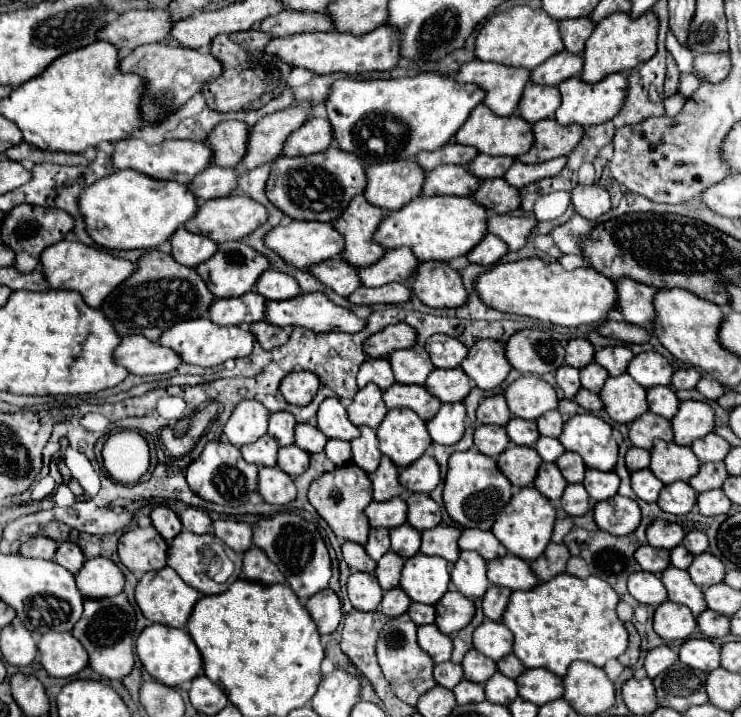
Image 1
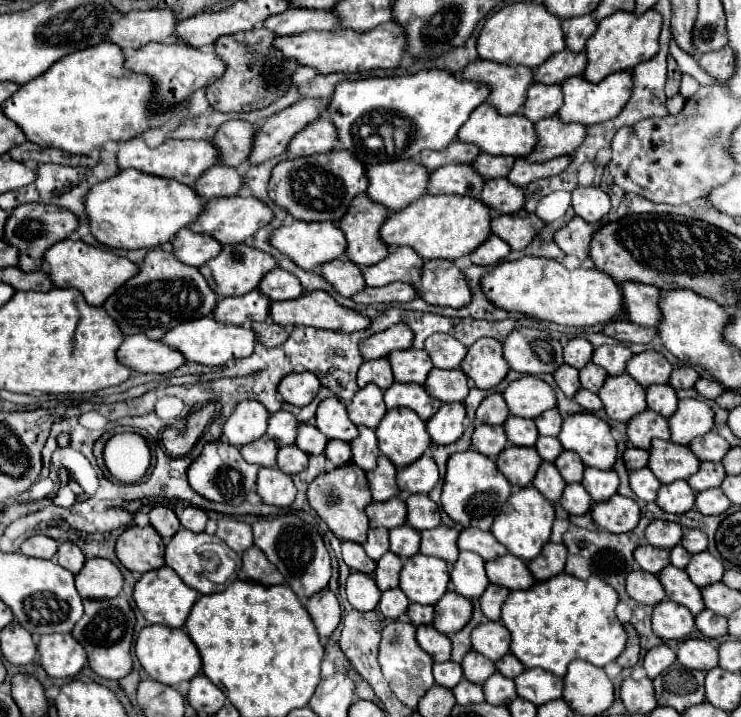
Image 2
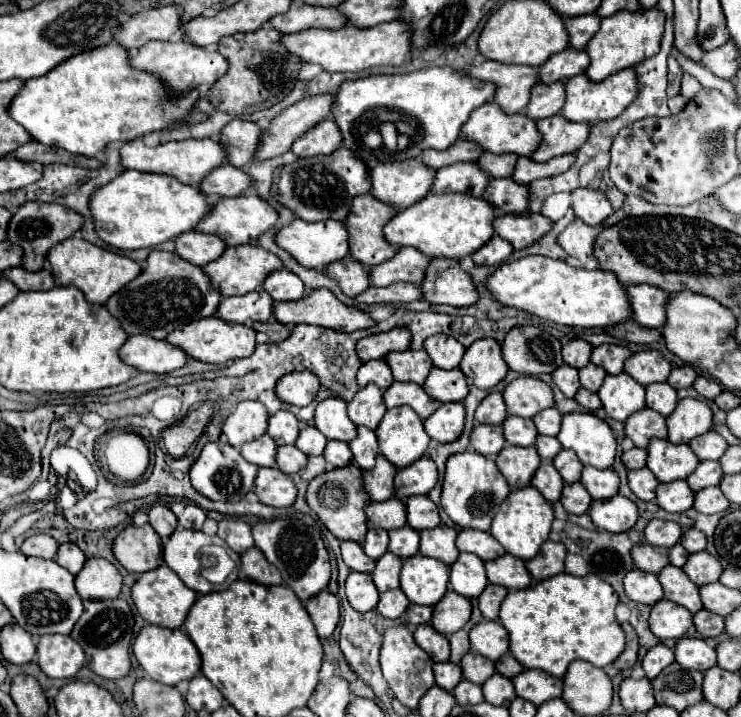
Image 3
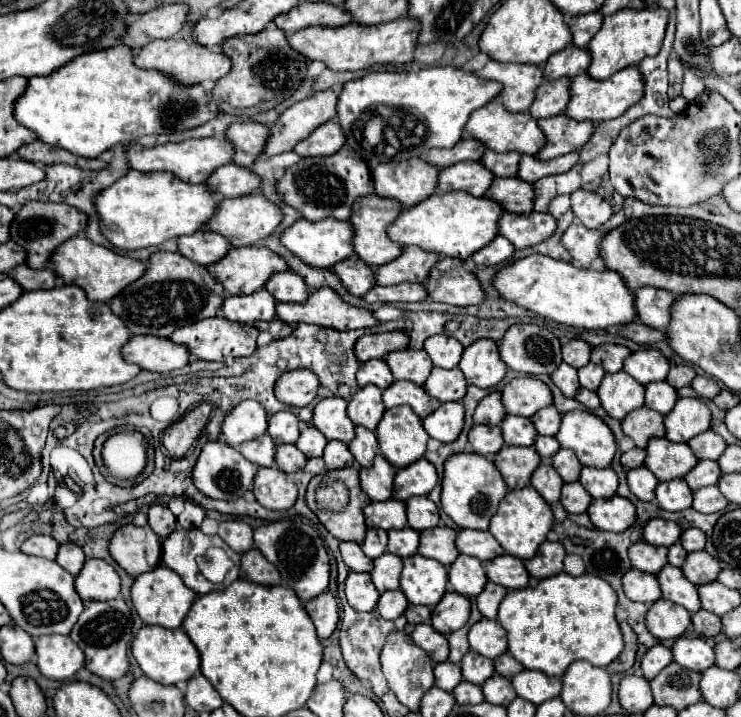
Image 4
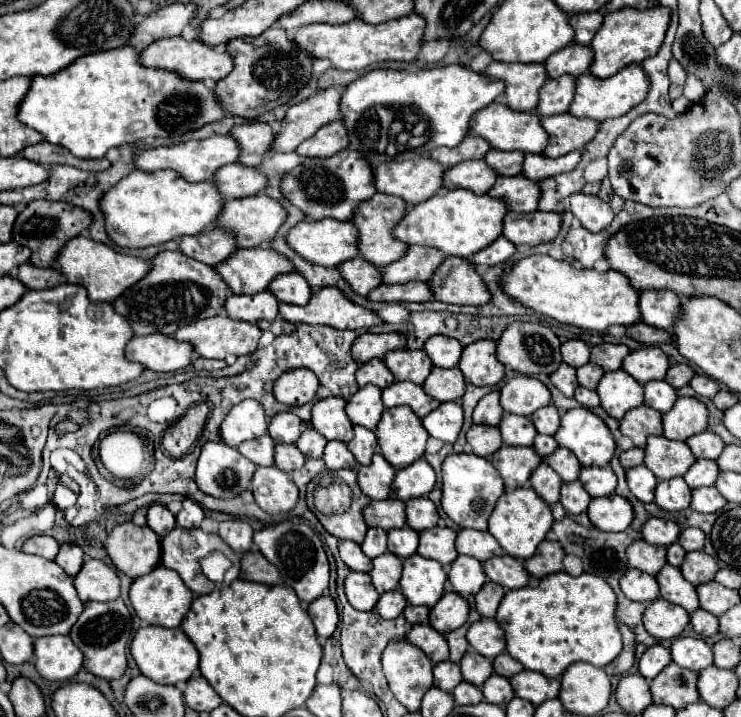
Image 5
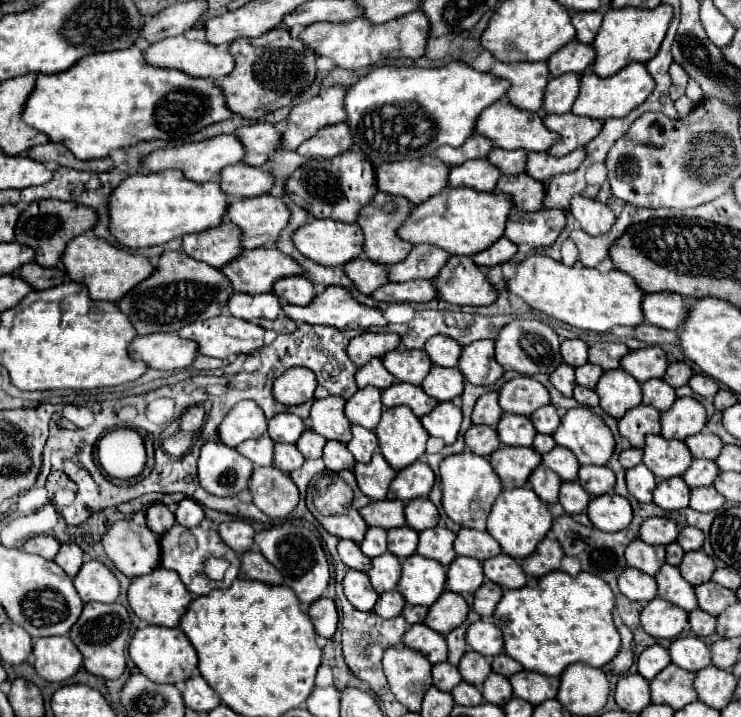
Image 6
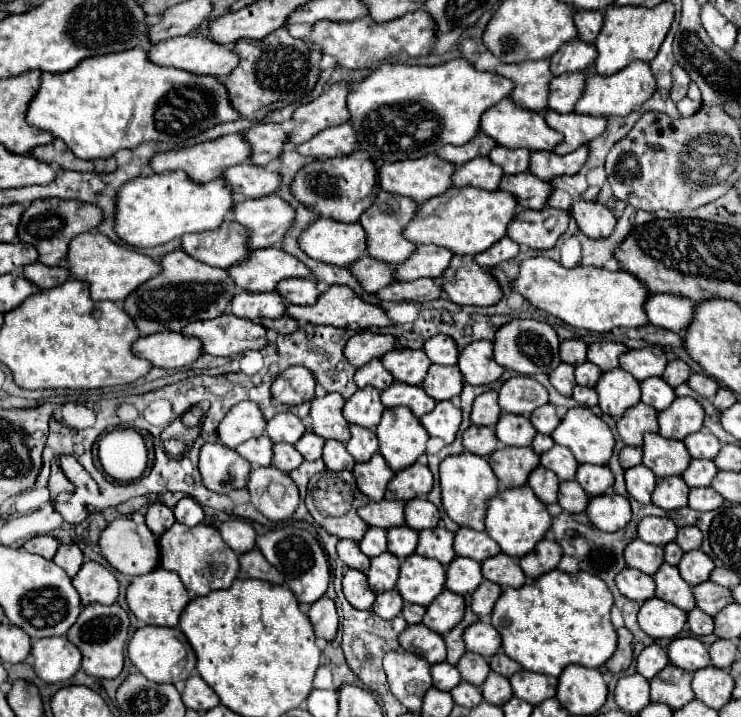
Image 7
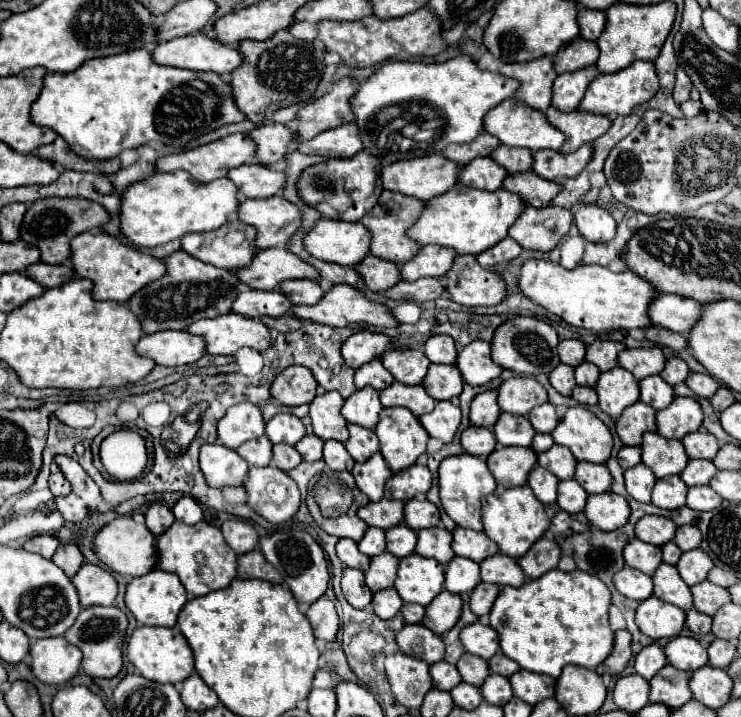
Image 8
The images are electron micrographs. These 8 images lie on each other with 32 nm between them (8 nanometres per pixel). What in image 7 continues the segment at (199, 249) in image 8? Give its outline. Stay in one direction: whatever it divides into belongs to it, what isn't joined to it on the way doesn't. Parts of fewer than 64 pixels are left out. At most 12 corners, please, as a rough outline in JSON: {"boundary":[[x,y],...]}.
{"boundary":[[228,216],[212,232],[184,236],[182,250],[230,268],[248,256],[248,230]]}

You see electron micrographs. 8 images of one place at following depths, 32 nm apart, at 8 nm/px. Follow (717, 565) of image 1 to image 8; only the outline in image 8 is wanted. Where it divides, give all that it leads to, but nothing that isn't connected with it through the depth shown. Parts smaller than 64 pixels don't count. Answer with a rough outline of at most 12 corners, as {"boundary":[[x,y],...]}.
{"boundary":[[704,550],[684,552],[676,568],[688,586],[706,580],[714,562]]}

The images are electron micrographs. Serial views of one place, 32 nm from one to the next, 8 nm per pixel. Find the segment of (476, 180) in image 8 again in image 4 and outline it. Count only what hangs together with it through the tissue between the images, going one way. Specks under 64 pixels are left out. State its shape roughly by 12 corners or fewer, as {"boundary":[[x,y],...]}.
{"boundary":[[480,162],[440,170],[438,192],[484,196],[494,176]]}

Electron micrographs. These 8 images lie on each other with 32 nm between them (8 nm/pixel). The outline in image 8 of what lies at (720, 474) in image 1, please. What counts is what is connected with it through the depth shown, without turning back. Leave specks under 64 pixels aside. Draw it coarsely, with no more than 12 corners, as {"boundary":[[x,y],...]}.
{"boundary":[[690,460],[680,476],[686,486],[712,480],[712,460]]}

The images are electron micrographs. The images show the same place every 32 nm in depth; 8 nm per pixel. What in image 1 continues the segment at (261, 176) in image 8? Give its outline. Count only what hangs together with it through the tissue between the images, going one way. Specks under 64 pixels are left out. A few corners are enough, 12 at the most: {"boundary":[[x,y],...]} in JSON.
{"boundary":[[208,166],[188,190],[200,200],[230,196],[234,168]]}

